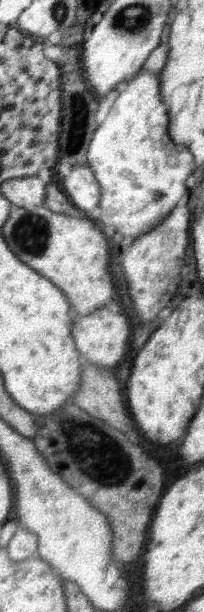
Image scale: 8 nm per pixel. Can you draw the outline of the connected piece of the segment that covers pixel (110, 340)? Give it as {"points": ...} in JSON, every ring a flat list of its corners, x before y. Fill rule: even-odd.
{"points":[[101,308,95,310,93,314,77,315,77,320,73,322,71,328,71,335,84,362,107,368,114,373,131,345,132,327,129,324,130,319,126,314,121,315,113,313,109,308]]}

